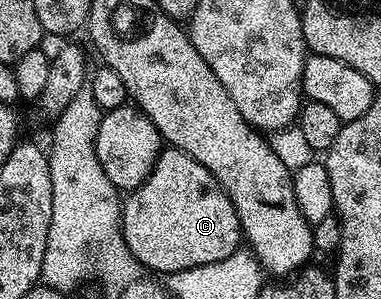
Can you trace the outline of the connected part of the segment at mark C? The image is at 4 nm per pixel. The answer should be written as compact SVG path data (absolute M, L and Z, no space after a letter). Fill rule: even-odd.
M176 148L162 149L145 183L124 199L121 234L135 260L161 276L227 260L243 242L239 216L215 176Z

